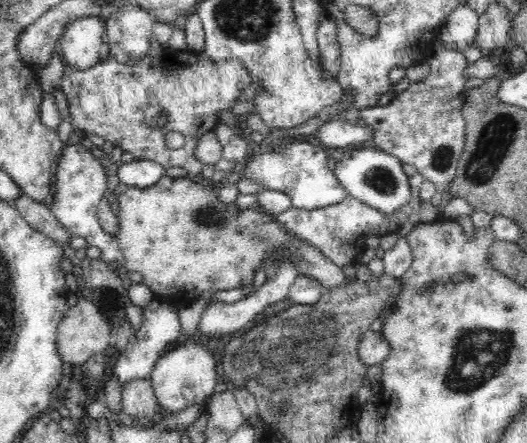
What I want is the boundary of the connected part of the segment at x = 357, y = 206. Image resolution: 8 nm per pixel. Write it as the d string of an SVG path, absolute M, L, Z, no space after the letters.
M419 173L409 176L409 179L412 196L407 198L406 205L402 205L390 213L381 212L380 209L372 208L365 201L348 196L341 203L328 205L324 208L290 207L286 212L279 214L276 221L280 221L290 233L293 233L293 236L298 236L301 240L308 241L314 248L321 249L326 257L334 261L334 264L350 271L352 265L367 248L367 238L374 235L381 237L393 232L396 233L404 222L418 217L421 203L420 190L422 186L426 185L426 179Z

